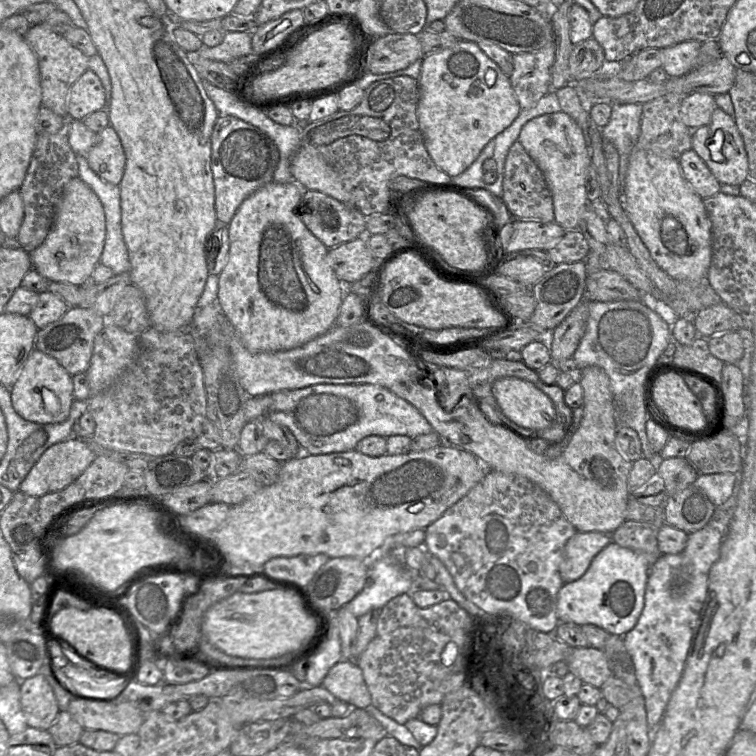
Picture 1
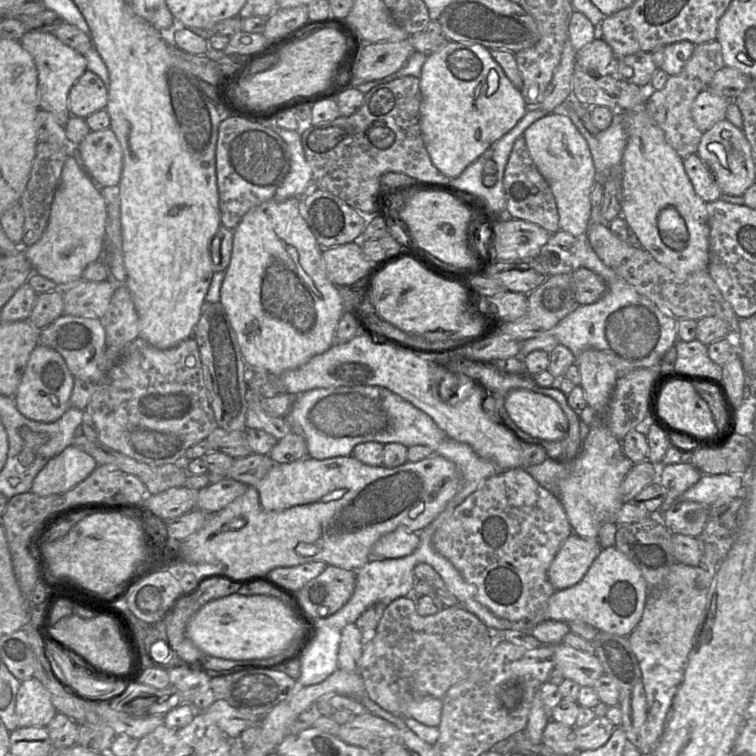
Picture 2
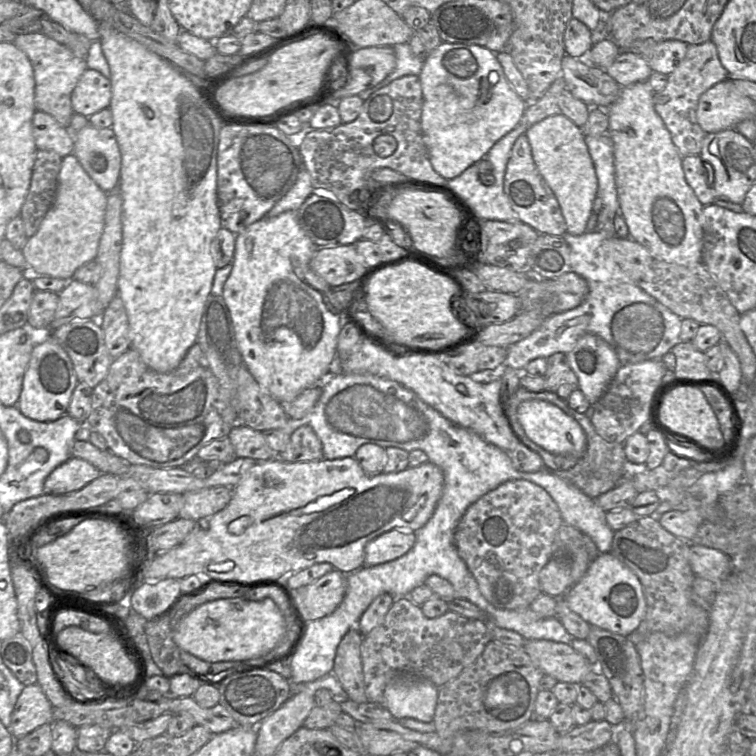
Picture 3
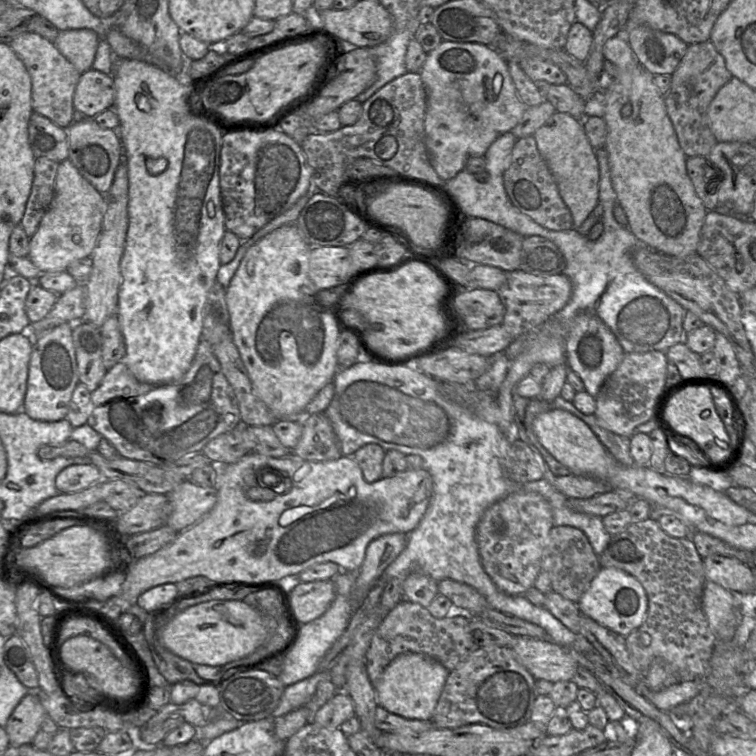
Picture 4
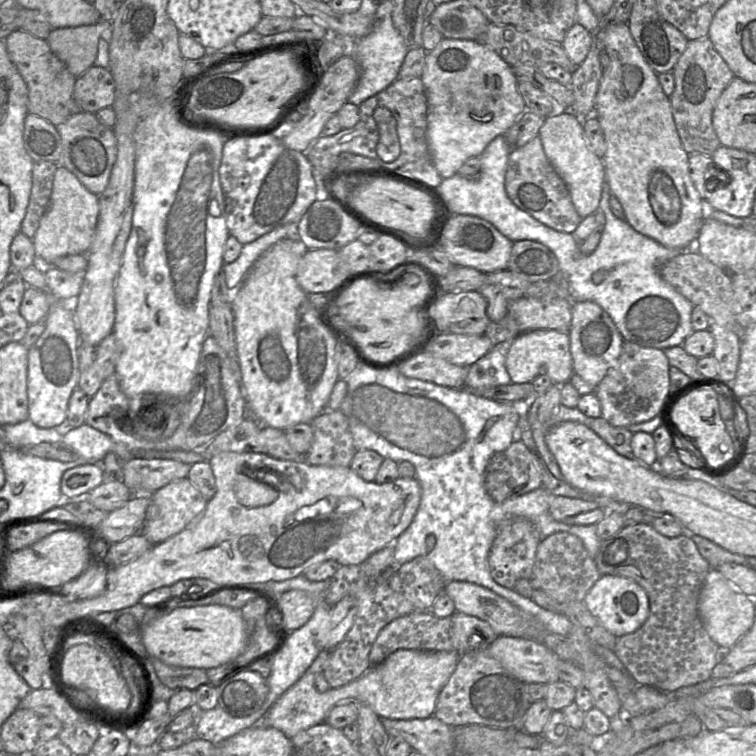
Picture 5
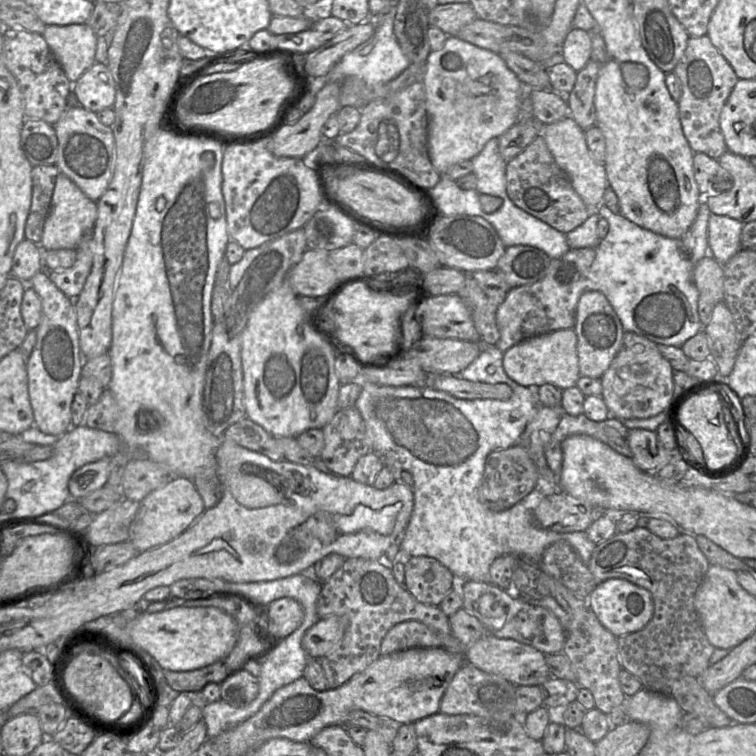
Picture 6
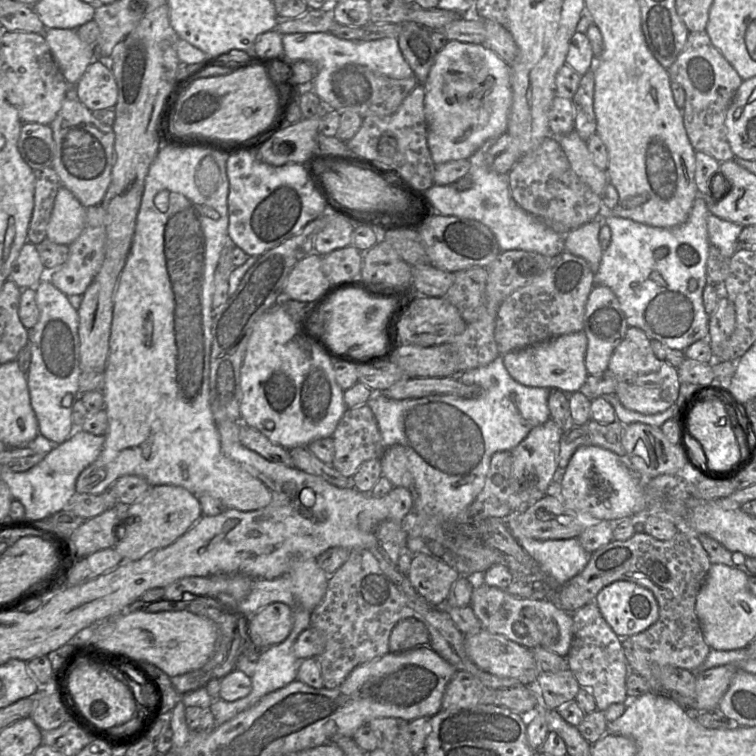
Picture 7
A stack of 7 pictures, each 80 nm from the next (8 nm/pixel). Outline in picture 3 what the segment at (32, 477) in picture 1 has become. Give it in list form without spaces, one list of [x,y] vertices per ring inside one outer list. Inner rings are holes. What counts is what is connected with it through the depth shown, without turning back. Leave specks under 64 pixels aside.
[[[72,456],[56,467],[46,478],[45,493],[66,494],[80,490],[100,474],[101,472],[91,463]]]

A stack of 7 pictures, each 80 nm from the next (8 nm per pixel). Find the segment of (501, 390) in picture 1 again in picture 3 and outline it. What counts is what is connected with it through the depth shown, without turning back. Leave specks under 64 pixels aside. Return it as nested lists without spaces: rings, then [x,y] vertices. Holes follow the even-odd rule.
[[[521,401],[516,408],[516,418],[526,436],[550,453],[571,455],[579,459],[586,451],[587,439],[581,425],[572,416],[548,401]]]

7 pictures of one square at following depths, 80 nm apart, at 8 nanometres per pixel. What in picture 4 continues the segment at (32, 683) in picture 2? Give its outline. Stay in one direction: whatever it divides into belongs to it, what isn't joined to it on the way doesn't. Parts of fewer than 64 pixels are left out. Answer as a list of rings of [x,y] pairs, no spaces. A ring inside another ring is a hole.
[[[29,691],[12,711],[4,728],[10,745],[31,744],[46,716],[37,694]]]

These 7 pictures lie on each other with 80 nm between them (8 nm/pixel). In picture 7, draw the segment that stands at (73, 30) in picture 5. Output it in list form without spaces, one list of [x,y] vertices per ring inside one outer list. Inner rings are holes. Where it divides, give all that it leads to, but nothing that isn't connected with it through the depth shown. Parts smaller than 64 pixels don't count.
[[[49,28],[43,34],[65,80],[70,86],[75,86],[89,64],[96,59],[94,47],[81,40],[76,29]]]

